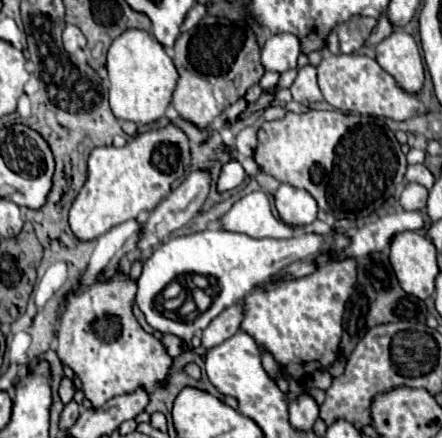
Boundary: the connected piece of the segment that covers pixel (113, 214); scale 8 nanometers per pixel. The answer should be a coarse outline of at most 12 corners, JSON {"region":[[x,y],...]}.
{"region":[[176,126],[94,148],[70,208],[88,242],[154,210],[184,174]]}

